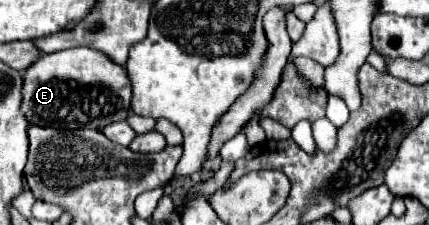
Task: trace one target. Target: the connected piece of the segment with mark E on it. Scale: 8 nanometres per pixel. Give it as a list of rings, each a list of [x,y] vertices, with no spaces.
[[[89,47],[65,49],[53,55],[41,55],[37,63],[31,63],[23,73],[23,87],[21,87],[21,113],[27,117],[31,125],[39,127],[57,127],[57,129],[103,129],[115,121],[123,121],[129,113],[131,101],[131,83],[127,77],[125,67],[113,63],[107,55],[93,51]]]

